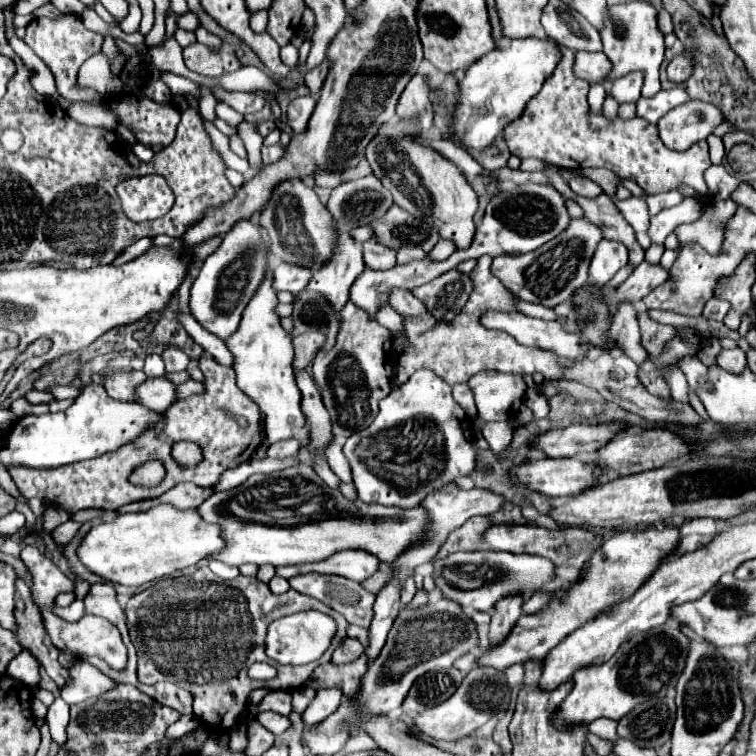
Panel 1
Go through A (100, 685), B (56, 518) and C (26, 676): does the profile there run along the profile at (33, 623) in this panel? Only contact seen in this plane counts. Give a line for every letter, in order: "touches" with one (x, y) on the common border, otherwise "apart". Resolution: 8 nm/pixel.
A: touches (69, 679)
B: apart
C: touches (32, 654)

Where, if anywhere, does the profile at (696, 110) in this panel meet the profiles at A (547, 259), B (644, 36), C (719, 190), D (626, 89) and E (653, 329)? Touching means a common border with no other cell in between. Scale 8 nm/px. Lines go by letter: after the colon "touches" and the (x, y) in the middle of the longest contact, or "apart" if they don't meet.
A: apart
B: apart
C: apart
D: apart
E: apart

